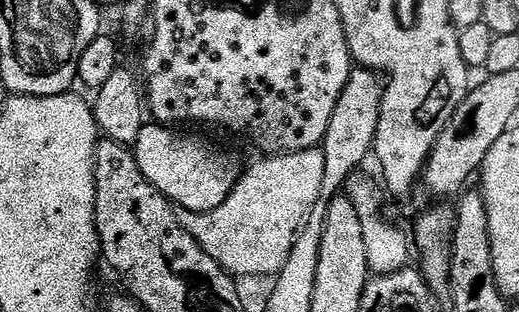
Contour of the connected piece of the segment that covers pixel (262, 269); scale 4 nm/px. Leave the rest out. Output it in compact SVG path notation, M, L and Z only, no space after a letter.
M320 148L307 151L274 154L262 158L261 162L253 164L246 173L237 180L231 195L215 207L215 211L206 213L180 214L181 225L197 240L199 247L211 255L221 268L234 278L241 277L269 277L281 272L293 250L295 239L301 233L301 228L309 220L309 213L315 203L322 200L326 192L323 179L326 173L325 154Z

